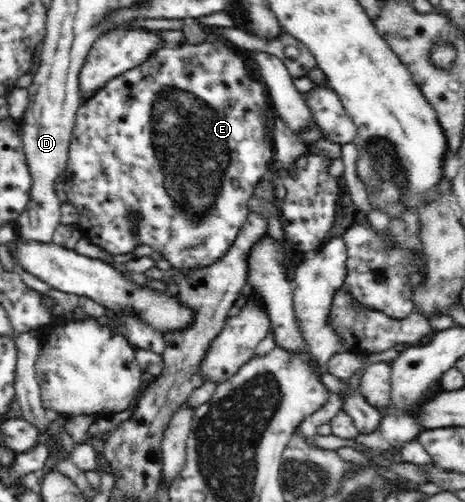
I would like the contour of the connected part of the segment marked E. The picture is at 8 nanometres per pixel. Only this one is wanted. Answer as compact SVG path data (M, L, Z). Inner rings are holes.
M221 40L215 44L199 44L191 46L183 42L177 47L168 45L155 51L140 65L127 70L125 74L111 79L105 86L101 87L91 98L87 98L78 108L77 116L72 131L69 156L65 174L65 185L67 201L75 206L79 214L77 228L88 237L95 246L101 247L111 255L129 254L141 245L150 246L153 251L159 252L165 258L171 270L203 270L218 263L228 253L229 248L235 242L240 228L247 222L249 210L249 199L252 197L256 184L267 172L267 165L273 160L272 137L267 132L263 114L265 114L265 86L257 80L249 78L245 70L245 62L229 50ZM138 212L140 221L138 227L133 230L131 221L127 214Z

